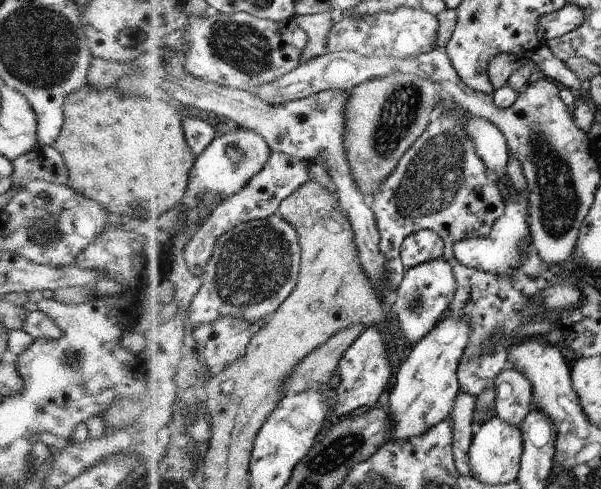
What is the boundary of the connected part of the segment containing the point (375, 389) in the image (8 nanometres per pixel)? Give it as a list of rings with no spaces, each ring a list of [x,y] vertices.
[[[376,327],[368,328],[341,362],[337,390],[334,394],[335,412],[340,416],[343,414],[349,416],[365,406],[377,408],[384,403],[381,396],[387,390],[391,378],[393,378],[393,368],[387,354],[387,343]]]

